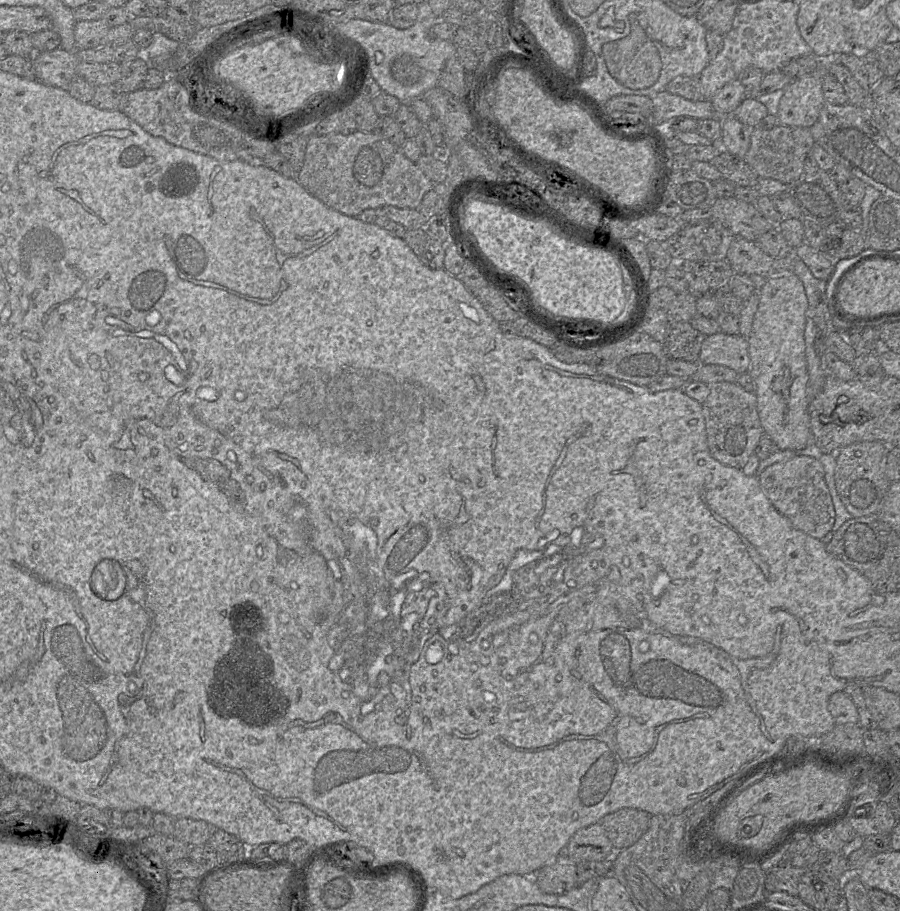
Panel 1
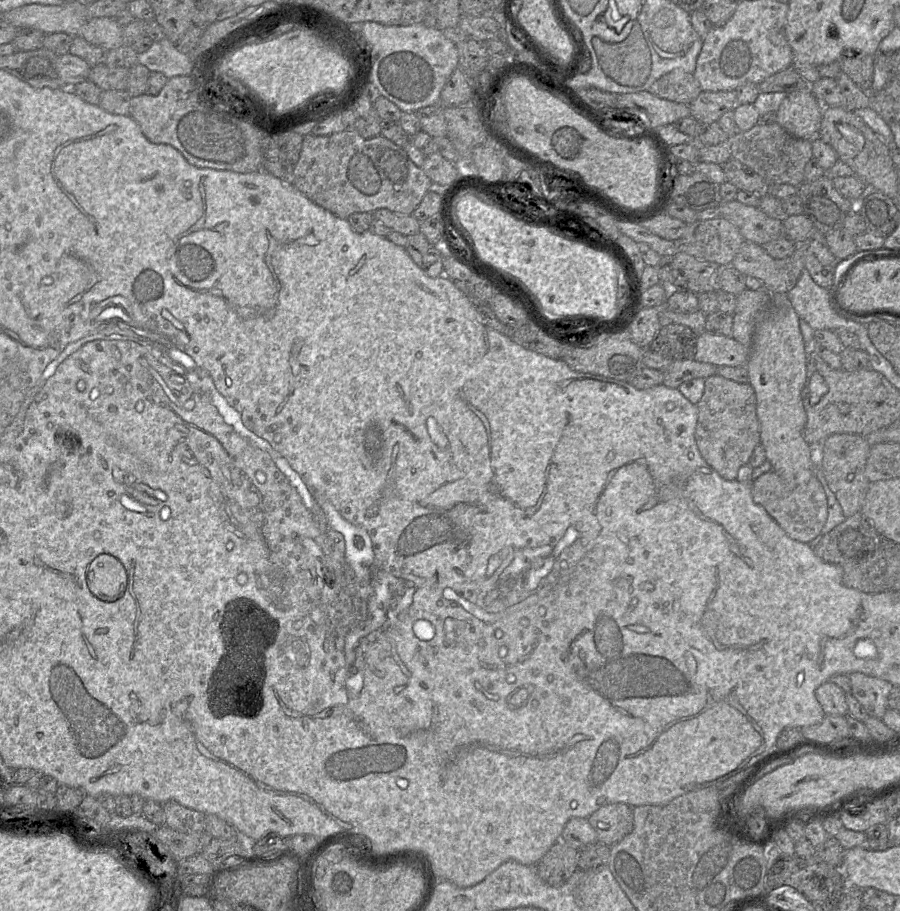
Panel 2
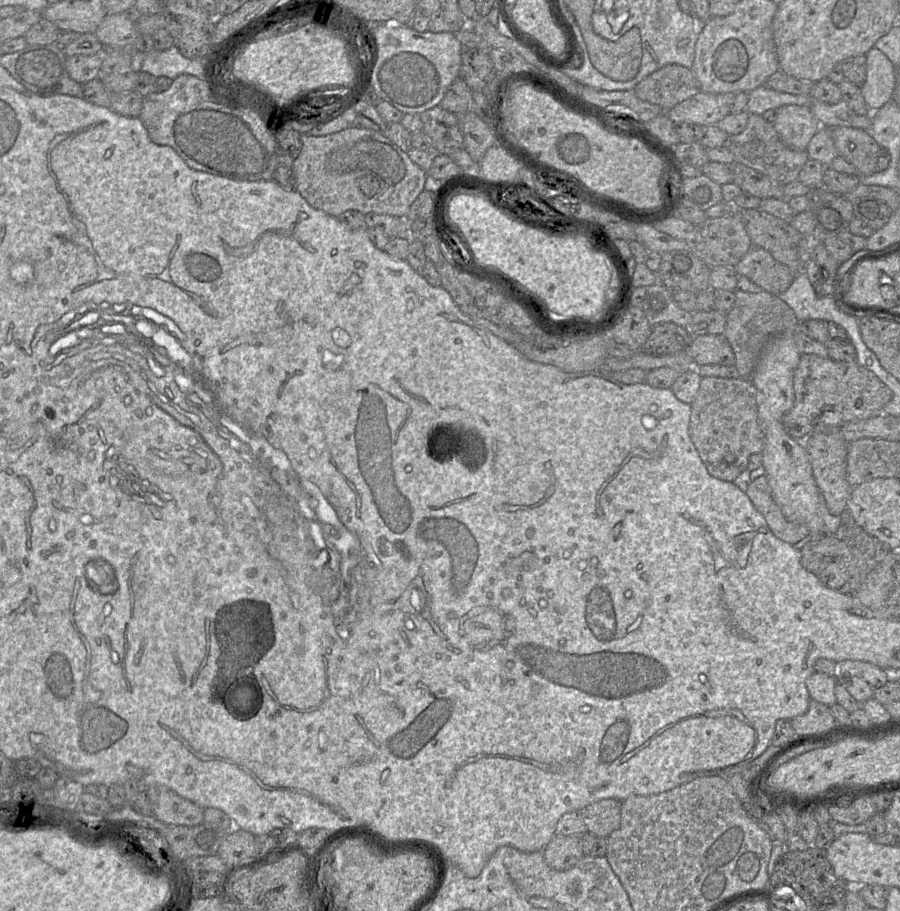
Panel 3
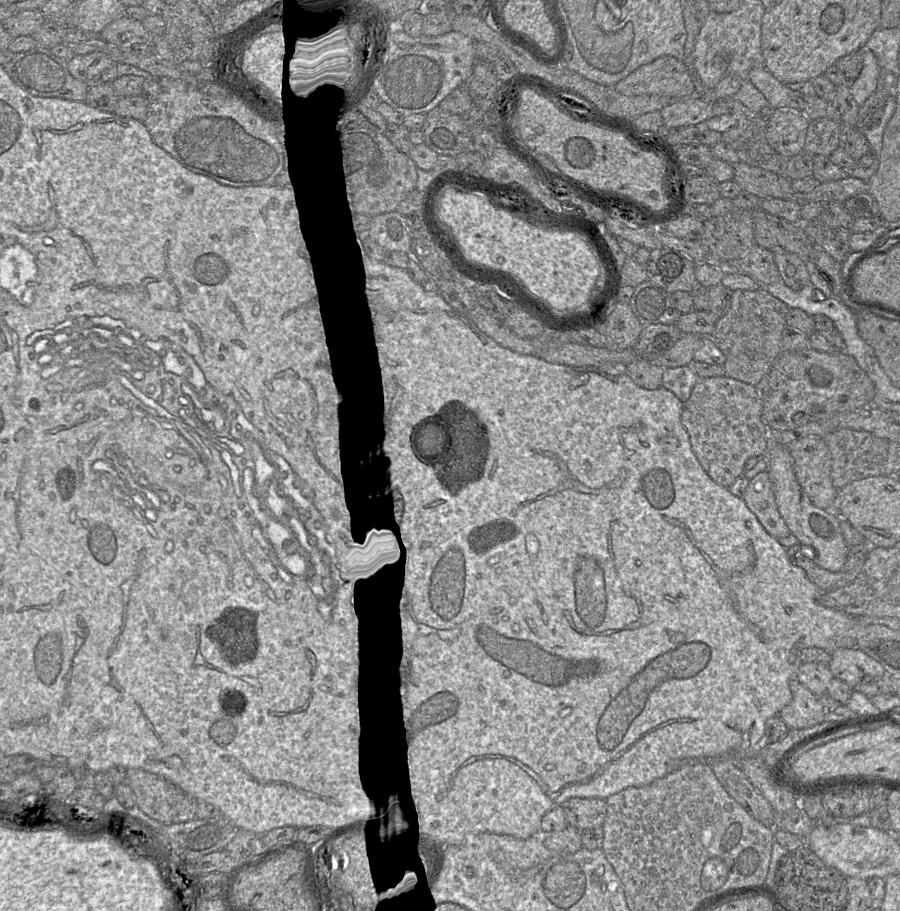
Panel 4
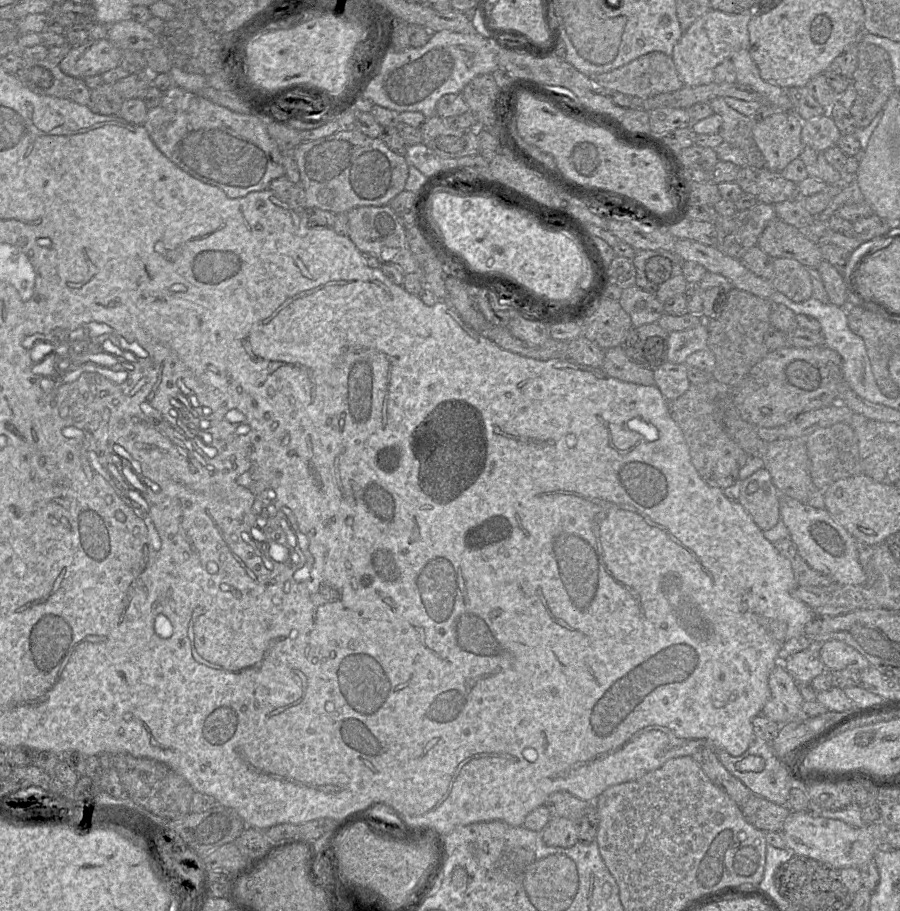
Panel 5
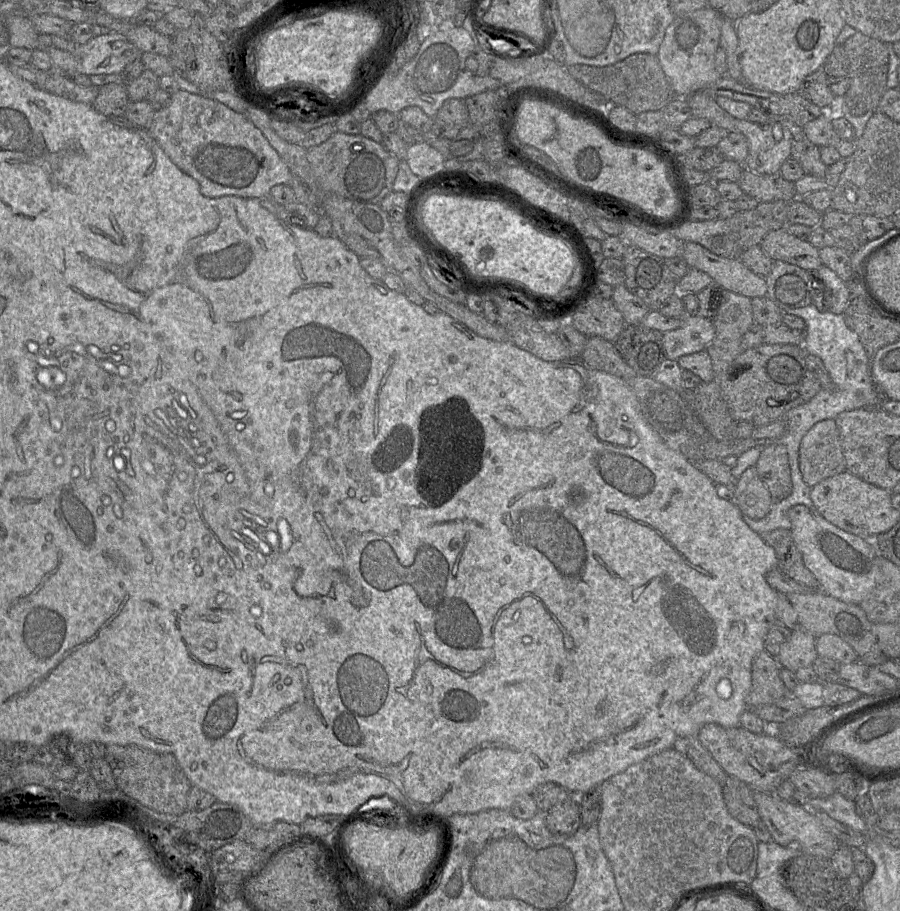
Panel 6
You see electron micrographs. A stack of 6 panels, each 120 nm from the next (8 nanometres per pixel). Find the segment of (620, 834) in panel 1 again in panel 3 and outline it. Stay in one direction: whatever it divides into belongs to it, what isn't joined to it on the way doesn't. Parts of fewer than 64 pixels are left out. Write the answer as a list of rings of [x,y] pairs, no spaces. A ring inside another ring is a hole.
[[[606,798],[589,804],[577,811],[579,818],[587,827],[587,832],[607,838],[621,824],[621,802]]]

